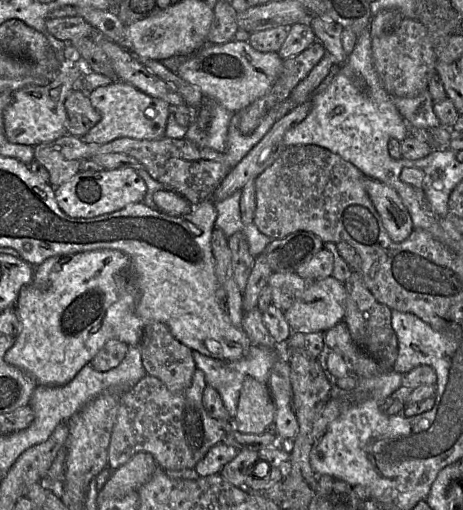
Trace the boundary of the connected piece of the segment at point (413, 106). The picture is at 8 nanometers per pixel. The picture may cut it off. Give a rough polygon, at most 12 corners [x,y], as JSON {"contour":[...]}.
{"contour":[[427,89],[393,97],[403,119],[425,130],[442,127]]}

